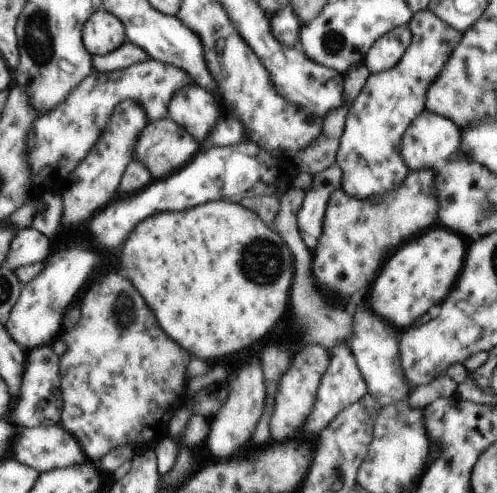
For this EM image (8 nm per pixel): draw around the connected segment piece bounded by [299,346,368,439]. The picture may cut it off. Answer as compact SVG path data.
M338 346L338 348L332 348L332 360L330 360L330 366L321 378L320 386L317 390L317 399L313 406L314 412L310 413L308 422L305 422L306 426L302 426L299 431L299 436L306 439L304 436L304 430L306 434L319 434L322 428L326 428L330 424L336 415L341 413L346 407L350 406L352 402L360 400L367 392L367 384L360 372L358 366L356 366L356 360L352 356L353 352L348 350L346 346Z

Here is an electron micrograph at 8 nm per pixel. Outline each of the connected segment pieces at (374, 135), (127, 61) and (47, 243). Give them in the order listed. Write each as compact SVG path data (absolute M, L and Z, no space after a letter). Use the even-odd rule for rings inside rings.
M429 8L413 14L409 29L412 42L401 61L392 70L371 74L346 116L342 144L336 160L342 168L341 187L347 195L356 198L378 196L395 189L406 178L408 168L400 156L402 134L424 110L424 94L428 86L436 80L440 68L448 62L452 51L463 37L463 33L448 26Z
M126 40L119 49L105 55L93 55L91 61L93 62L94 70L112 72L145 61L148 58L149 54L143 48Z
M28 227L12 237L5 265L16 271L19 266L42 263L52 252L51 240L36 228Z

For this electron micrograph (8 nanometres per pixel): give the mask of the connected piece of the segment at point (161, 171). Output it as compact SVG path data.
M166 118L156 124L148 124L142 130L132 158L150 168L152 176L158 180L182 168L184 162L192 160L198 148L199 144L196 144L194 138L190 138L188 132Z

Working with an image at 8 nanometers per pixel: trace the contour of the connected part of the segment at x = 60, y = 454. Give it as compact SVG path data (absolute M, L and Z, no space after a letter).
M58 426L24 427L15 436L14 444L16 446L14 450L11 448L9 458L32 466L39 473L52 468L80 466L86 460L76 440Z

